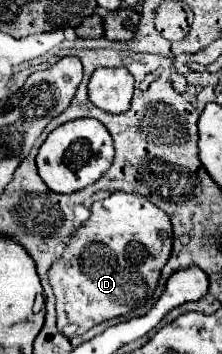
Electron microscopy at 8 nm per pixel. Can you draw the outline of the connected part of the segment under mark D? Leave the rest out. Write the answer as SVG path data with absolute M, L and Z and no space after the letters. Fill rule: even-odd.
M115 191L107 199L91 205L91 217L75 231L67 249L53 265L49 283L57 299L57 329L65 337L79 337L91 327L121 317L141 305L145 305L157 287L161 269L173 251L173 227L165 211L153 205L147 197L137 193Z

